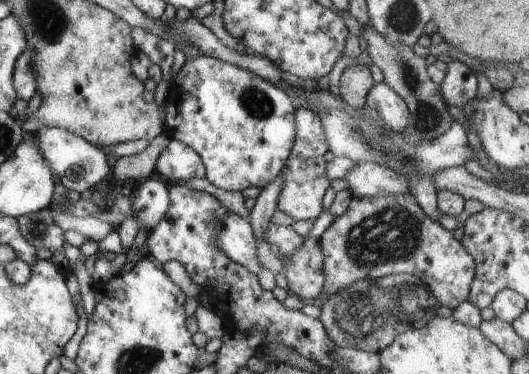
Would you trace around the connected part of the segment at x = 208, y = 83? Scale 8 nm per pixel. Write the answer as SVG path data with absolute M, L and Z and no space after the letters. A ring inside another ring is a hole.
M203 54L196 59L188 60L182 67L176 80L177 82L175 86L171 86L167 102L163 106L165 112L164 132L171 139L177 139L188 144L195 152L197 152L197 154L199 154L206 168L206 175L204 177L217 188L227 190L227 192L242 192L242 190L245 190L245 188L249 188L250 186L257 186L257 188L262 188L263 190L268 184L271 184L286 165L286 160L292 154L292 146L296 139L295 119L297 108L295 107L295 104L293 104L290 96L279 87L272 85L269 81L263 80L246 70L240 69L238 66Z

